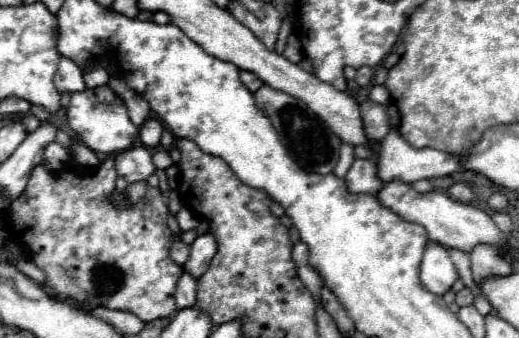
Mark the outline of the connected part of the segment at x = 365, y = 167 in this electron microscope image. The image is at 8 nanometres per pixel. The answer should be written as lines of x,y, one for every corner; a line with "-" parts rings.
356,158
346,174
346,186
352,194
376,194
384,184
376,178
376,164
372,160

